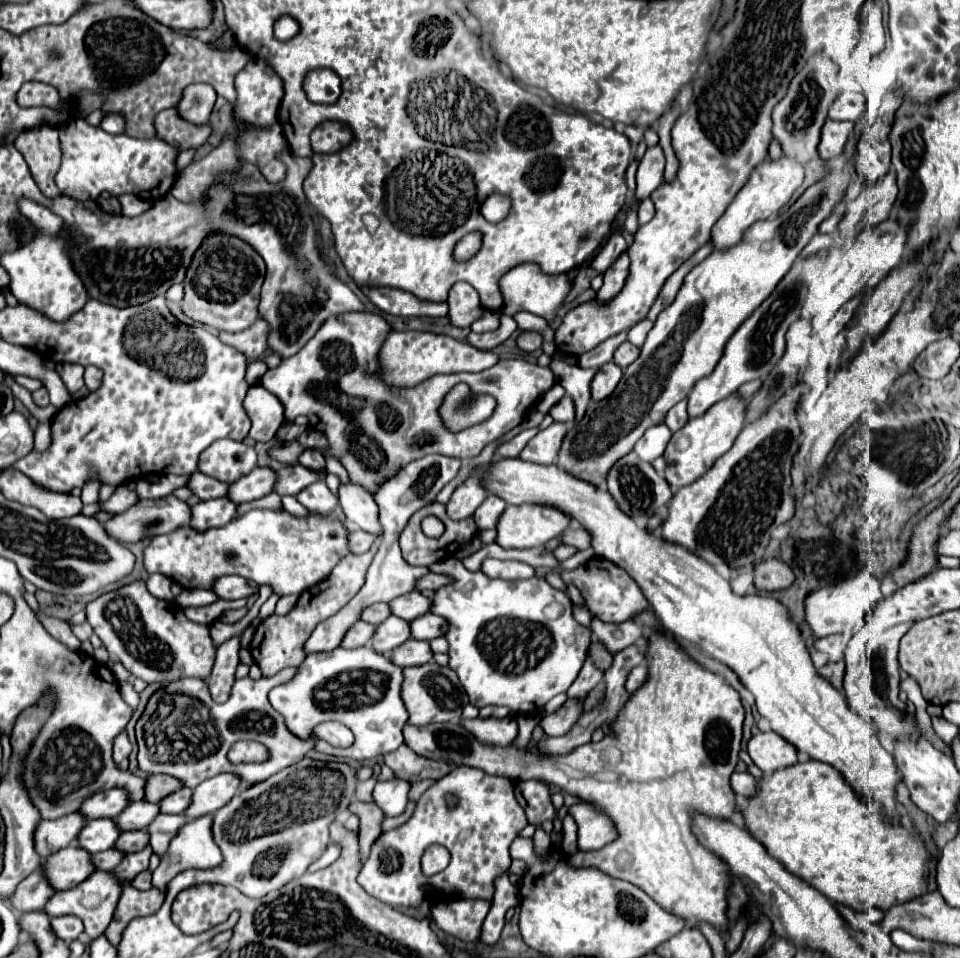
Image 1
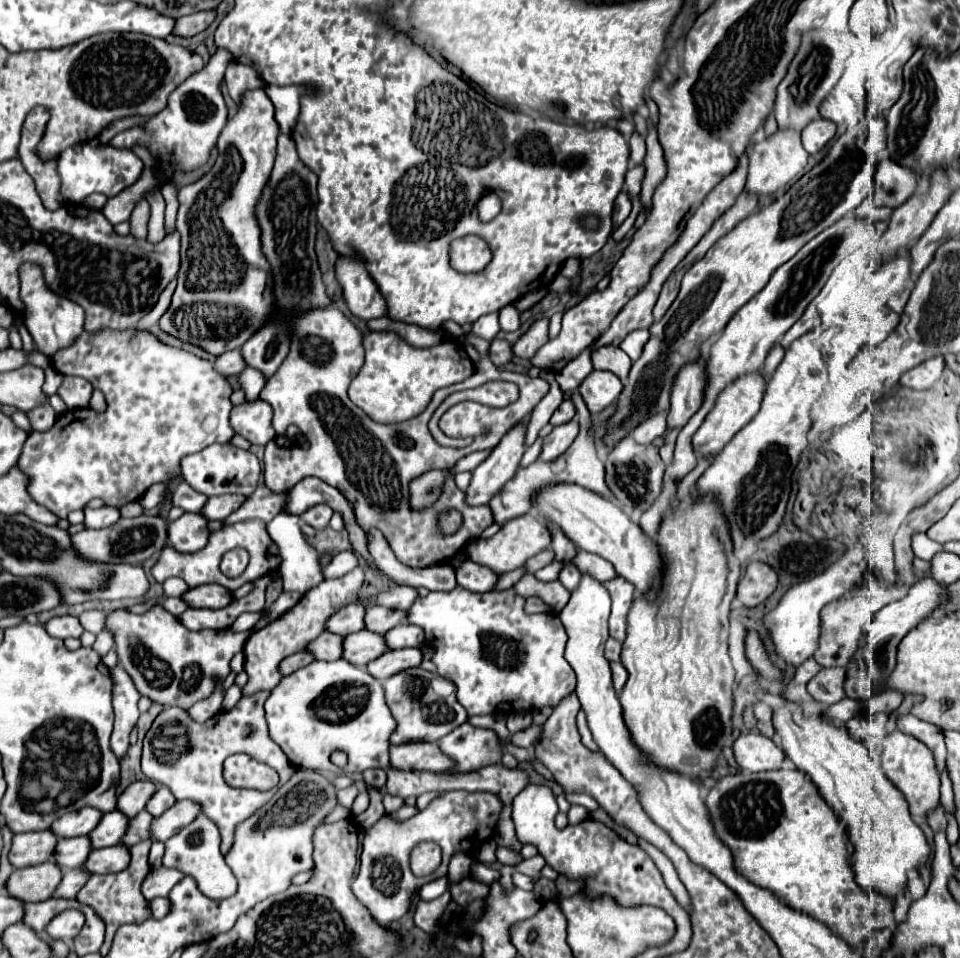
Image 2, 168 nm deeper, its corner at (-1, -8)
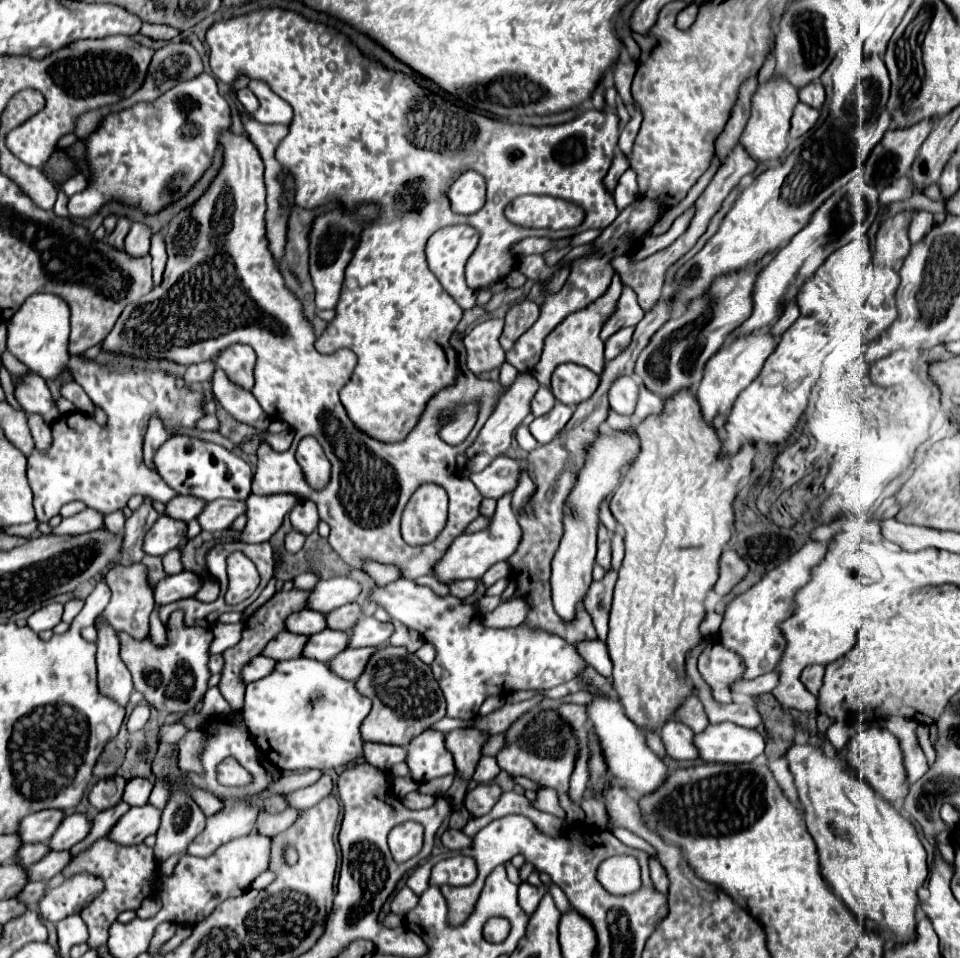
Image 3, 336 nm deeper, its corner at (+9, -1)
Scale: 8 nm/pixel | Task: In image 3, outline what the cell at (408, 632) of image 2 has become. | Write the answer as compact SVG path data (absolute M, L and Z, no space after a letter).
M374 616L360 618L354 628L350 630L348 648L362 648L362 646L384 646L390 642L390 636L394 632L392 624L378 622Z

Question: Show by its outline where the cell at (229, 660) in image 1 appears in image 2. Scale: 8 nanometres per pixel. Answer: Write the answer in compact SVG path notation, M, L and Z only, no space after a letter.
M218 681L214 693L208 699L198 701L190 709L190 715L194 715L194 719L198 719L198 721L206 721L206 719L218 715L218 711L222 709L222 699L224 699L224 687L222 687L222 681Z

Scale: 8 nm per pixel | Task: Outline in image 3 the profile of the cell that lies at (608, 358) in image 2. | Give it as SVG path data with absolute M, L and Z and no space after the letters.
M614 276L612 284L604 296L594 300L584 310L574 312L568 318L564 318L560 322L560 326L556 330L552 330L552 336L546 336L540 362L534 366L534 376L540 384L550 384L550 376L552 376L554 368L564 362L574 362L574 364L586 366L596 374L602 372L602 368L604 368L604 342L600 340L600 328L606 324L606 320L612 316L612 312L616 312L616 304L618 304L620 294L622 294L622 284L620 284L620 278Z

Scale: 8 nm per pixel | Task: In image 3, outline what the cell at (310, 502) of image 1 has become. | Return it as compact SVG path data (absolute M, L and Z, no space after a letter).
M308 500L296 502L288 516L290 516L290 522L292 522L294 530L302 532L304 536L312 534L316 530L316 526L318 526L318 520L320 520L318 512L316 512L316 504L312 504Z

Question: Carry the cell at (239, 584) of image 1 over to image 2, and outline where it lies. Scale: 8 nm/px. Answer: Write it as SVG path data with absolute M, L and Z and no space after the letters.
M198 585L194 589L188 589L182 599L190 607L202 607L202 609L222 609L234 601L232 591L222 585Z

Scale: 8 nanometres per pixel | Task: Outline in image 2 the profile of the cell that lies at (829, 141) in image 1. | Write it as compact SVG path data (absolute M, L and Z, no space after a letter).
M816 119L814 123L810 123L810 127L806 127L806 131L802 131L802 143L810 155L816 155L820 149L828 145L828 141L834 139L834 135L836 135L836 123Z

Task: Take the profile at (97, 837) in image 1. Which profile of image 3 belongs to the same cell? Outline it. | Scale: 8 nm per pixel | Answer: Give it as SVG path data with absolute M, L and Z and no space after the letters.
M22 844L16 852L16 864L20 864L22 868L30 868L32 864L36 864L36 860L40 860L46 854L48 854L46 844Z

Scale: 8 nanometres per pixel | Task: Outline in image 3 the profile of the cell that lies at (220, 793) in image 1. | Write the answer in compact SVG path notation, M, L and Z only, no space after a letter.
M140 806L140 808L130 808L108 832L108 840L120 844L120 846L130 846L130 844L140 844L148 834L156 834L160 826L160 810L154 810L152 806Z

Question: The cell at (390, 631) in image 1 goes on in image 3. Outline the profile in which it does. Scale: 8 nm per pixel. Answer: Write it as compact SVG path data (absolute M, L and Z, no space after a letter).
M326 628L318 634L308 636L302 656L318 660L318 662L328 662L328 660L332 660L332 656L342 652L346 646L348 646L348 634L332 632L330 628Z

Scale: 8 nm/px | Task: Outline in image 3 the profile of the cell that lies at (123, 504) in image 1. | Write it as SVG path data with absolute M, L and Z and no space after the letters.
M86 508L76 516L64 518L60 522L60 526L56 526L52 530L52 534L56 534L56 536L80 536L80 534L88 534L88 532L102 528L102 524L104 524L102 516L92 512L92 508Z

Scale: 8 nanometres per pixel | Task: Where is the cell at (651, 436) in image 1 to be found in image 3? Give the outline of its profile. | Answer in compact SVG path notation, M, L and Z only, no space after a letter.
M618 376L608 390L608 402L618 414L630 416L638 398L638 386L632 376Z

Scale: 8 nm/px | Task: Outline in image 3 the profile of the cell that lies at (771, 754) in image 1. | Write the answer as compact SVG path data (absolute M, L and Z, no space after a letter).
M732 722L708 724L700 734L694 734L694 746L698 750L698 758L704 762L752 762L764 752L764 738L758 730L742 728Z

